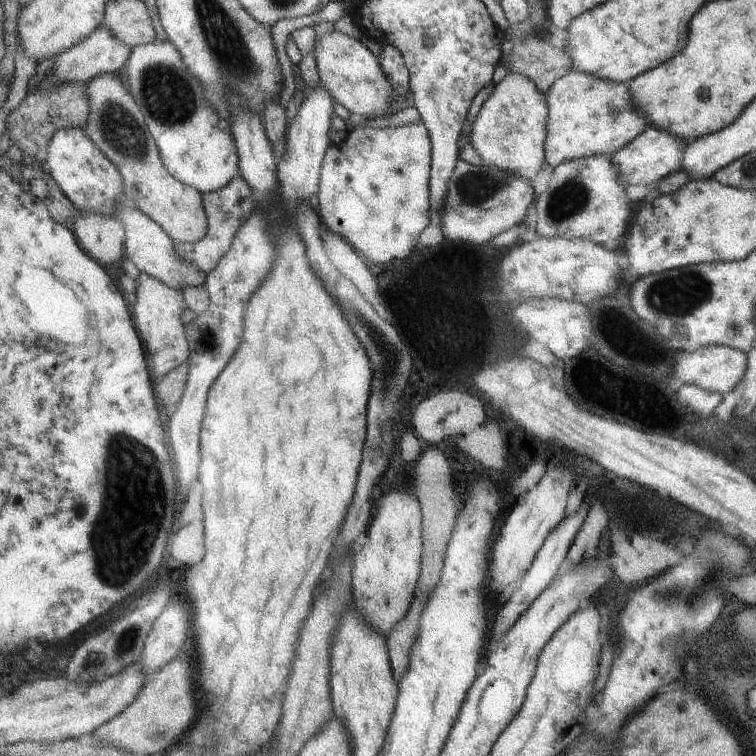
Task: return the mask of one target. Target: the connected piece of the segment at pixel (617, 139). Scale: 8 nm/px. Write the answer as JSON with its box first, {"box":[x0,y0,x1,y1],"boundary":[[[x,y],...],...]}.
{"box":[546,71,651,168],"boundary":[[[571,71],[556,80],[546,95],[549,105],[546,160],[553,168],[569,160],[614,155],[651,127],[649,118],[635,108],[629,83],[619,84],[585,72]]]}

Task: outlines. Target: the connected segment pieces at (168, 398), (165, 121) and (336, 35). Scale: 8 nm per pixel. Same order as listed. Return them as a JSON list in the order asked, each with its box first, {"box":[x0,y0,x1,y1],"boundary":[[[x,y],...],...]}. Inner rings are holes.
[{"box":[155,362,189,419],"boundary":[[[185,362],[179,368],[168,372],[160,380],[156,380],[155,392],[157,392],[157,398],[165,404],[163,408],[169,419],[179,408],[188,380],[189,362]]]},{"box":[124,40,240,194],"boundary":[[[169,40],[137,45],[132,48],[131,58],[124,71],[127,72],[127,87],[144,111],[149,132],[152,132],[169,172],[202,194],[215,192],[231,184],[236,179],[235,173],[240,171],[236,140],[221,123],[219,114],[209,106],[201,80],[189,70],[177,46]]]},{"box":[313,30,401,116],"boundary":[[[335,30],[321,34],[313,55],[321,84],[347,111],[363,116],[387,116],[393,112],[393,104],[401,101],[381,68],[380,57],[359,39]]]}]

